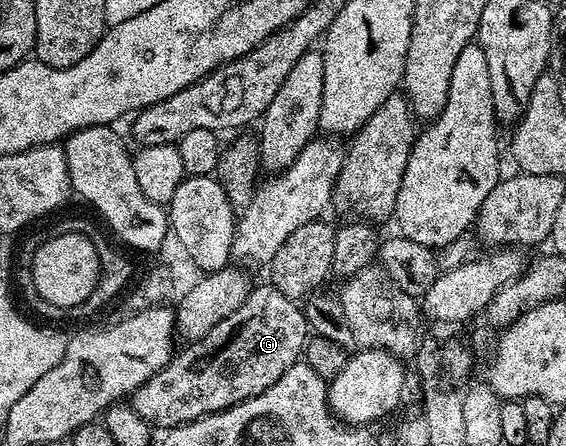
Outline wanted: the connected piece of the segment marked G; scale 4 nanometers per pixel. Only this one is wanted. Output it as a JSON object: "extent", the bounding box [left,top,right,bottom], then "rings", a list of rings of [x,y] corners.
{"extent":[131,283,311,429],"rings":[[[264,283],[250,291],[235,314],[227,314],[227,318],[211,326],[203,338],[186,343],[186,348],[169,359],[163,370],[147,378],[147,382],[134,390],[131,403],[139,418],[143,418],[154,429],[178,428],[187,422],[227,410],[247,398],[255,398],[255,394],[263,394],[267,386],[275,386],[275,382],[279,382],[279,378],[283,378],[291,366],[299,363],[305,351],[305,341],[311,335],[302,305],[273,287],[272,283]]]}

